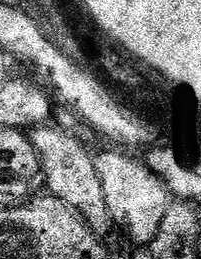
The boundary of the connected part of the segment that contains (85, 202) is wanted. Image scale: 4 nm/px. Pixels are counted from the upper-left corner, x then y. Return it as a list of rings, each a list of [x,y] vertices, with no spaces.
[[[44,124],[32,129],[30,140],[39,153],[41,178],[47,181],[50,197],[65,200],[89,224],[89,228],[100,236],[107,236],[113,230],[109,216],[109,204],[105,204],[105,188],[97,172],[95,154],[87,151],[87,146],[75,134],[67,130],[58,130],[55,124]]]

